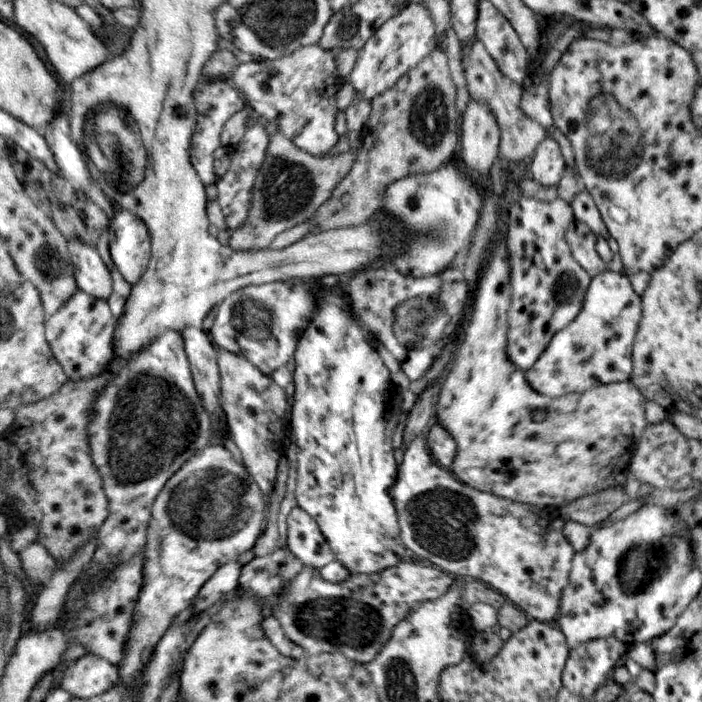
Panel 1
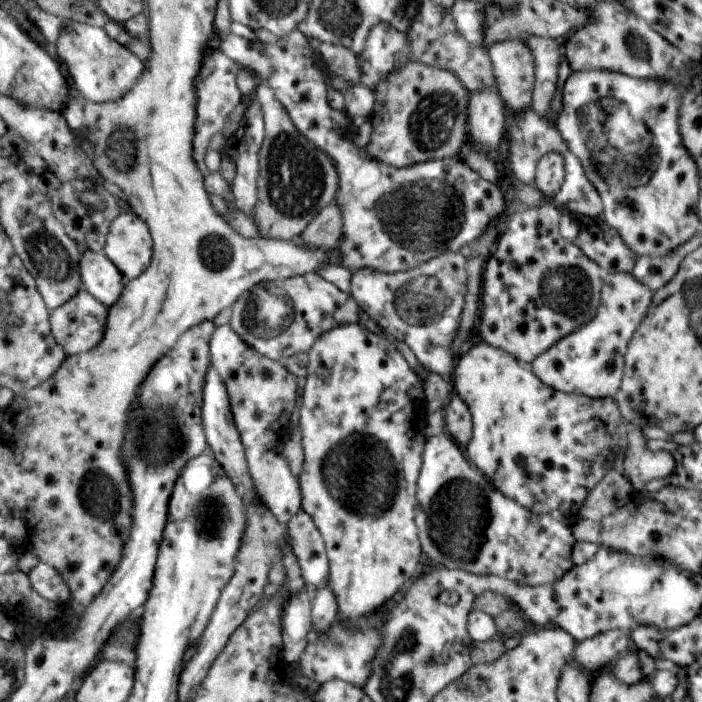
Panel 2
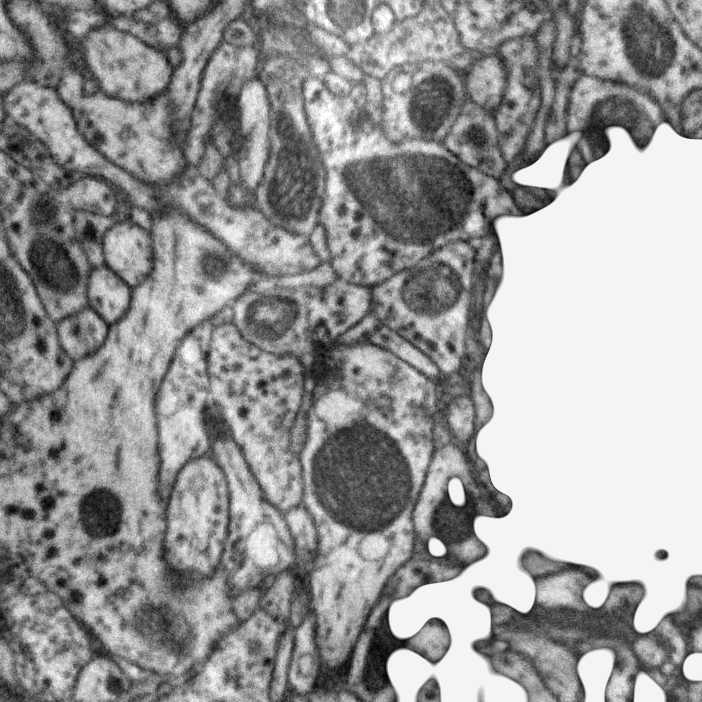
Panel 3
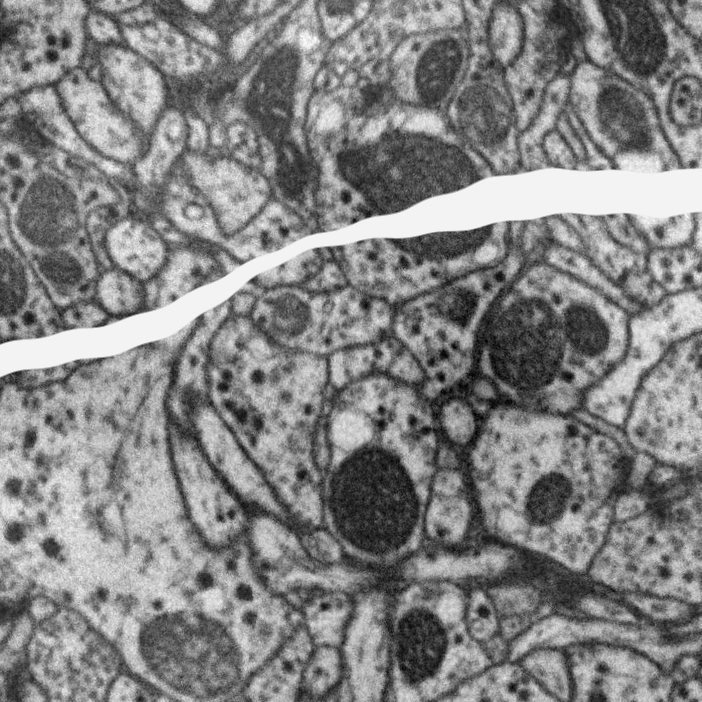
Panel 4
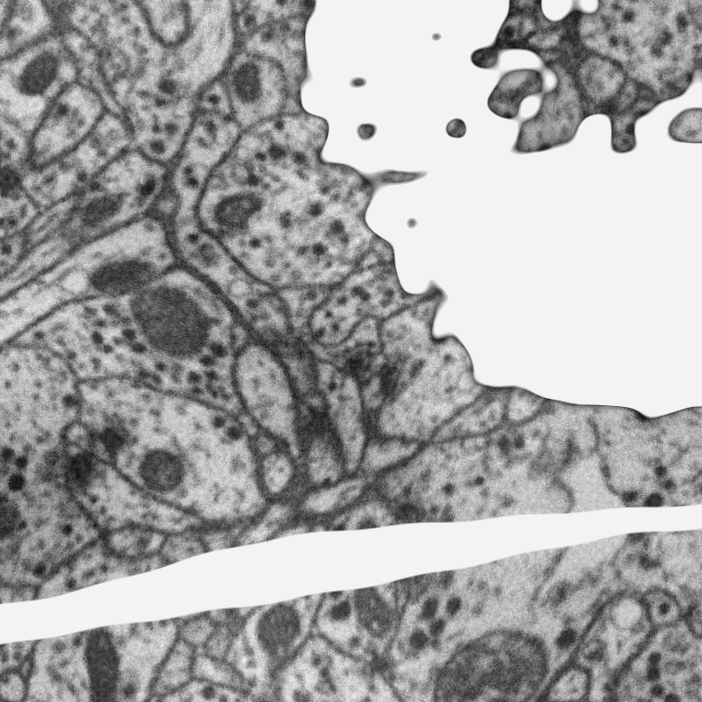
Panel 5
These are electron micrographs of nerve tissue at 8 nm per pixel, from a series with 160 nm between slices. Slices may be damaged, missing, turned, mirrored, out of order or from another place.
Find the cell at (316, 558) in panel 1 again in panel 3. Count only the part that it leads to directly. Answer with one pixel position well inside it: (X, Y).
(306, 533)

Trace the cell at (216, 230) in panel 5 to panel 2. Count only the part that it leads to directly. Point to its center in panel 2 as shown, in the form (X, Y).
(395, 219)

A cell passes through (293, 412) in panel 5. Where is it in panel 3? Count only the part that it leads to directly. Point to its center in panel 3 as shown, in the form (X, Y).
(459, 414)

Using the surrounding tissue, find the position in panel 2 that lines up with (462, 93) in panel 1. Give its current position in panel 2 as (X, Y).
(461, 108)

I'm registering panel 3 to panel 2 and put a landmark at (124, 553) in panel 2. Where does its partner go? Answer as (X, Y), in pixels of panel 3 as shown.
(117, 561)

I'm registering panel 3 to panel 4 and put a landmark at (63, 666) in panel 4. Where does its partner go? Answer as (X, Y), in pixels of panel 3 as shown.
(45, 643)

